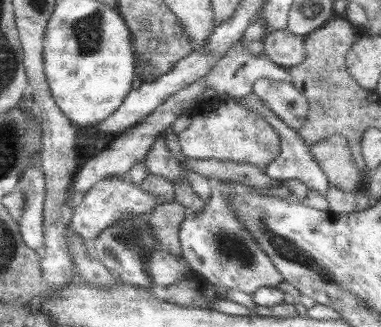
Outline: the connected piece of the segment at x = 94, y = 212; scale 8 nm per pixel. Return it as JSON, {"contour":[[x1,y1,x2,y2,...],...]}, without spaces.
{"contour":[[119,174,111,175,102,181,94,184,92,189,85,192,83,196,77,200,77,203,70,212,70,220,67,225,67,239,68,239,68,226,71,231,75,231,79,237,83,239,93,240,100,235,101,231,113,226,119,219,123,217,135,217,135,215,151,215,154,208,158,204,158,199,153,195,150,195,147,191,144,191,140,185,132,184,129,177,123,174,123,177,119,177]]}

